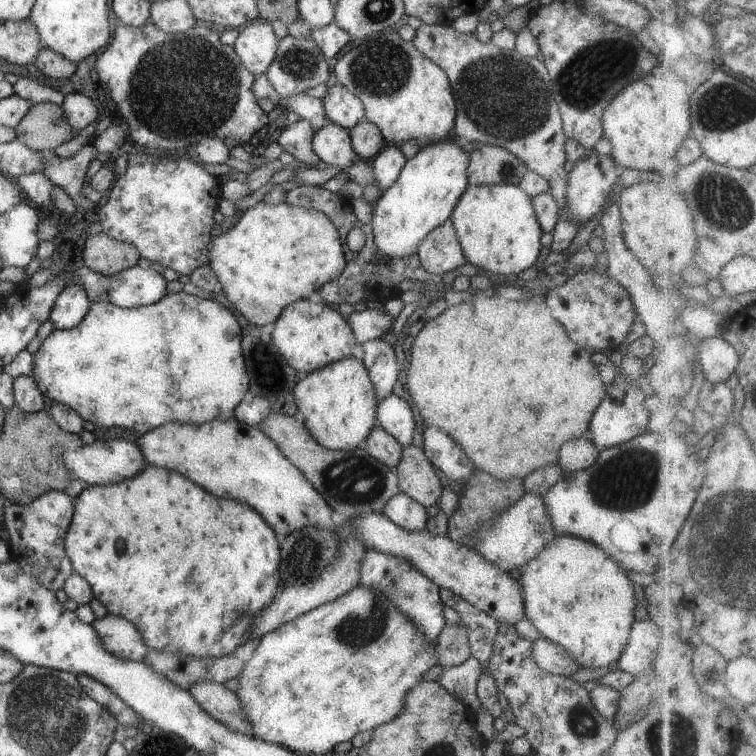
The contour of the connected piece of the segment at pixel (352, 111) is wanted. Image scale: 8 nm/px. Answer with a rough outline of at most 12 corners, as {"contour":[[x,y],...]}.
{"contour":[[339,84],[322,104],[327,119],[348,132],[365,119],[362,102]]}

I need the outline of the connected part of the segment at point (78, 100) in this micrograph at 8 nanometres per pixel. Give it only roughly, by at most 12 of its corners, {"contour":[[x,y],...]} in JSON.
{"contour":[[88,92],[61,108],[75,135],[100,118]]}

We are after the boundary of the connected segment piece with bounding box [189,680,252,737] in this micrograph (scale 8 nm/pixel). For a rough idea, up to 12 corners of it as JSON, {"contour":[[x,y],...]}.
{"contour":[[198,680],[189,692],[220,724],[248,737],[252,725],[226,686]]}

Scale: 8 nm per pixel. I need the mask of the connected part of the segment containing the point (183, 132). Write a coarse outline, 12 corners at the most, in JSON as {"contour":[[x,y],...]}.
{"contour":[[118,24],[94,72],[132,142],[271,121],[221,31]]}

